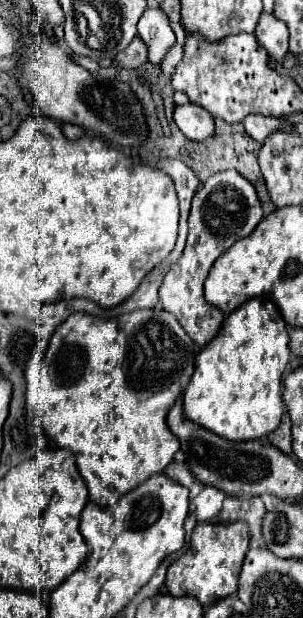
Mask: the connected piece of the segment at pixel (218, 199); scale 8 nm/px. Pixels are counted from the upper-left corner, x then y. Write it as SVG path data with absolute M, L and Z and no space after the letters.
M235 169L211 175L197 189L193 197L189 213L187 245L181 259L167 271L159 287L159 299L163 309L175 315L177 321L187 331L187 335L201 347L207 345L219 333L223 323L223 313L211 303L207 303L203 297L203 281L207 279L207 273L215 263L215 259L221 253L225 253L237 239L247 237L261 219L263 219L263 209L255 187Z

